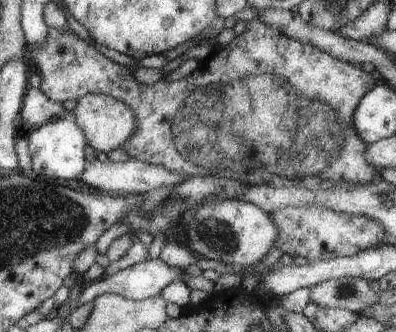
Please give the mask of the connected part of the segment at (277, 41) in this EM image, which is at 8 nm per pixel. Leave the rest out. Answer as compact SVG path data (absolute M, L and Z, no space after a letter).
M249 20L247 24L247 30L244 33L237 35L229 45L221 47L220 51L215 52L208 59L201 61L197 69L189 76L180 81L173 82L165 82L164 79L161 79L157 81L157 83L153 83L153 85L142 85L135 81L135 79L133 79L134 69L113 63L113 61L110 61L97 51L95 47L90 46L87 42L80 39L71 29L60 31L50 28L47 35L42 36L39 50L28 49L33 54L41 70L42 81L39 88L52 101L63 104L67 100L79 101L88 94L104 94L117 100L123 100L125 104L133 107L138 117L138 129L122 148L134 159L148 162L149 164L163 165L169 170L177 170L178 173L185 175L187 178L194 176L217 176L233 181L241 179L241 183L249 186L289 188L299 184L302 188L315 190L329 180L333 182L342 180L343 182L352 182L355 184L372 183L380 170L365 157L368 151L368 144L356 131L354 114L365 95L373 90L376 75L365 72L359 64L351 64L336 59L335 56L329 55L328 52L322 51L316 46L293 40L279 32L276 28L271 28L267 24L263 24L261 20Z

